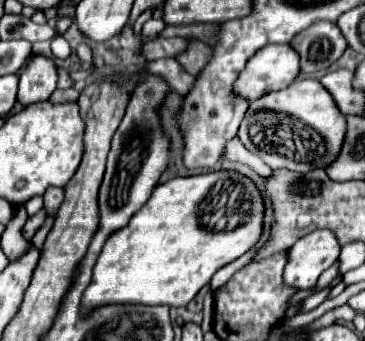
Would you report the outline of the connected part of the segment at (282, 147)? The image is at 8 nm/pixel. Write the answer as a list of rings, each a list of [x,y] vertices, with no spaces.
[[[307,78],[253,100],[239,128],[239,138],[247,150],[261,156],[273,170],[289,168],[295,172],[309,172],[315,168],[325,170],[333,164],[341,152],[345,134],[347,120],[333,96],[319,80]]]

